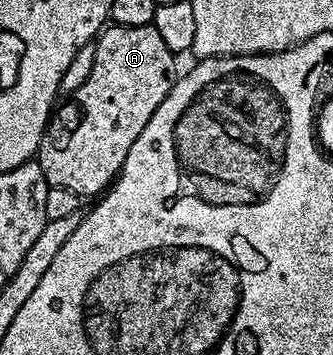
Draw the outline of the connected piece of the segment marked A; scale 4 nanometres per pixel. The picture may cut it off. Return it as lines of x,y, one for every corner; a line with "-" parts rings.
110,25
97,36
95,42
95,63
87,79
73,94
53,108
46,131
38,143
36,161
44,169
44,177
51,187
72,189
72,193
83,197
98,197
113,184
128,157
128,149
140,137
144,125
156,113
160,101
168,97
179,77
180,68
175,52
164,45
160,33
151,25
148,27
119,27

